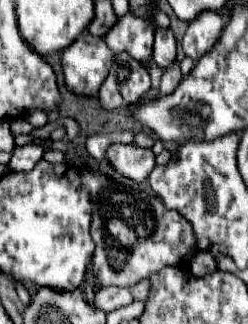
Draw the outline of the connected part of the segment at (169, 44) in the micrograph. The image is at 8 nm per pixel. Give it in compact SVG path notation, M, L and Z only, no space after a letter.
M157 27L155 29L155 45L153 45L153 61L165 69L167 65L171 65L171 61L175 61L175 37L171 33L171 29L163 29Z

